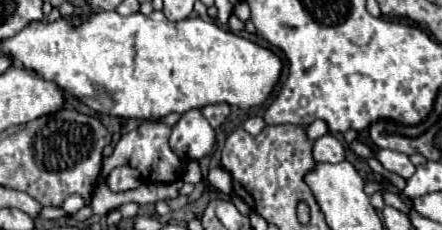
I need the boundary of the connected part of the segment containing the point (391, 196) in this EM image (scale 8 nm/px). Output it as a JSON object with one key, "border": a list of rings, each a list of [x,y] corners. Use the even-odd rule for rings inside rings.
{"border":[[[384,192],[384,194],[382,194],[382,198],[384,198],[384,202],[386,202],[388,206],[394,206],[396,210],[400,210],[400,212],[408,214],[408,208],[406,208],[406,204],[400,200],[400,196],[398,196],[398,194],[394,194],[394,192]]]}

